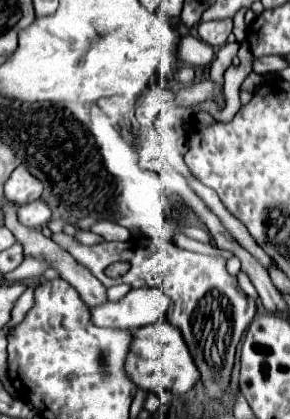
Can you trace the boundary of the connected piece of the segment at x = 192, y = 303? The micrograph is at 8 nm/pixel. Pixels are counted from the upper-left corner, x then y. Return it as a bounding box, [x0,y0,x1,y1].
[53,233,257,399]

